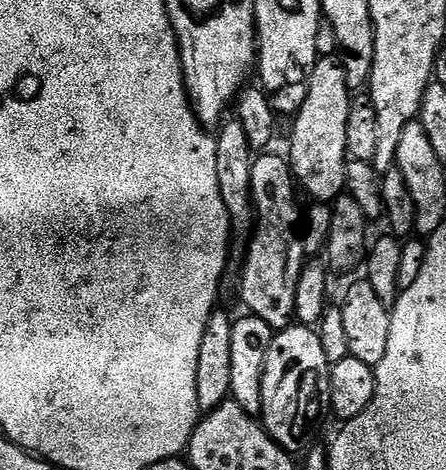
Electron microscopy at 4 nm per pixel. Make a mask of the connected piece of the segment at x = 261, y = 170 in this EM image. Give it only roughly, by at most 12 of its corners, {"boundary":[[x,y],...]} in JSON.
{"boundary":[[259,153],[241,299],[290,326],[305,256],[290,162]]}

